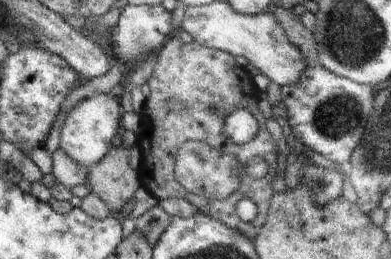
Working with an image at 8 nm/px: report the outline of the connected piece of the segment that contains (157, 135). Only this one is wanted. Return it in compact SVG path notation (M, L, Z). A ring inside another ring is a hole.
M178 36L167 39L157 56L155 69L149 78L150 96L145 100L140 113L140 132L136 135L136 145L140 148L142 166L138 170L139 181L158 201L165 198L182 197L190 201L197 210L212 218L221 220L229 227L238 229L249 239L254 240L263 224L267 222L267 212L271 196L281 186L277 168L277 145L266 129L267 116L262 116L258 108L259 91L253 82L253 73L236 63L234 55L213 49L196 41L183 43ZM177 99L186 103L186 109L169 111L167 101ZM218 104L224 109L220 113L210 114L212 106ZM236 109L247 110L259 124L256 136L248 142L236 144L224 134L224 114ZM186 141L198 141L209 144L211 147L233 154L240 164L246 164L254 157L267 162L267 173L264 178L250 178L244 174L240 179L238 190L224 200L206 198L204 195L195 195L188 192L175 177L175 158L181 144ZM243 198L250 198L258 207L258 214L253 221L245 223L236 213L236 203Z

